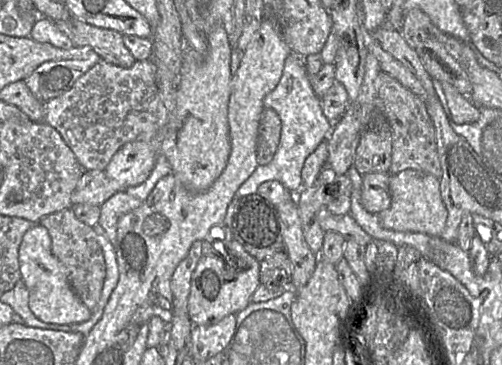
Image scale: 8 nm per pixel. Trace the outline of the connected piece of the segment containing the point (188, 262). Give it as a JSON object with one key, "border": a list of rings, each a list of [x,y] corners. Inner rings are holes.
{"border":[[[196,241],[192,244],[188,255],[180,262],[172,276],[173,303],[178,314],[186,312],[188,315],[192,275],[202,256],[201,241]]]}

